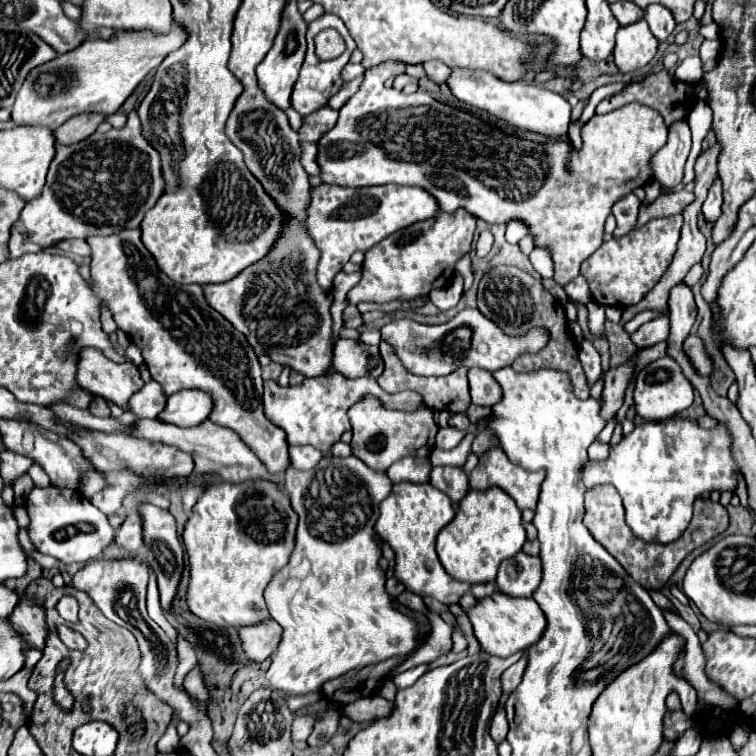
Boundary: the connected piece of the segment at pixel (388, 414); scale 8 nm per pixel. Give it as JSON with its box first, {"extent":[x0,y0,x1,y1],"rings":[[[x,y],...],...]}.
{"extent":[348,397,438,471],"rings":[[[366,397],[358,405],[354,405],[348,411],[350,423],[352,423],[352,453],[362,459],[370,469],[386,471],[392,463],[396,463],[402,457],[428,457],[434,449],[434,437],[438,433],[438,425],[434,423],[432,411],[420,409],[418,413],[402,413],[402,411],[390,411],[384,409],[376,397]]]}

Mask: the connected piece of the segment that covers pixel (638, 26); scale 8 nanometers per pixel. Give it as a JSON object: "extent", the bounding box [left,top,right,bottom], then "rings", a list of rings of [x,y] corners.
{"extent":[614,19,658,73],"rings":[[[640,19],[632,25],[620,27],[616,33],[614,61],[622,73],[640,69],[652,61],[658,49],[658,39],[652,35],[646,19]]]}

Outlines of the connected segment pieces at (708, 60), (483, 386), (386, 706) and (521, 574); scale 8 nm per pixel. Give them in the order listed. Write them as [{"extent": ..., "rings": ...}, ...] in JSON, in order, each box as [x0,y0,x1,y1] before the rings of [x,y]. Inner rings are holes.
[{"extent":[700,41,720,73],"rings":[[[704,41],[700,47],[700,59],[704,63],[704,73],[714,69],[716,59],[718,59],[718,49],[720,49],[720,41]]]},{"extent":[468,369,502,407],"rings":[[[470,369],[468,381],[470,381],[470,395],[474,405],[492,407],[494,403],[498,403],[498,399],[502,399],[502,389],[498,389],[498,383],[494,381],[490,371]]]},{"extent":[344,695,394,721],"rings":[[[370,695],[370,697],[360,697],[344,707],[344,715],[348,715],[352,721],[374,721],[382,717],[390,717],[394,709],[394,703],[380,697],[380,695]]]},{"extent":[496,553,542,597],"rings":[[[518,553],[512,559],[502,561],[496,585],[502,593],[514,597],[532,597],[542,579],[542,561],[526,553]]]}]

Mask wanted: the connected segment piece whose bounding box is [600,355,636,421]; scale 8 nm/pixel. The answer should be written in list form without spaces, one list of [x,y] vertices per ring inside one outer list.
[[[632,355],[624,365],[614,367],[606,373],[606,383],[604,383],[604,391],[602,391],[602,417],[606,417],[606,421],[622,407],[624,403],[624,391],[632,379],[636,371],[636,355]]]

